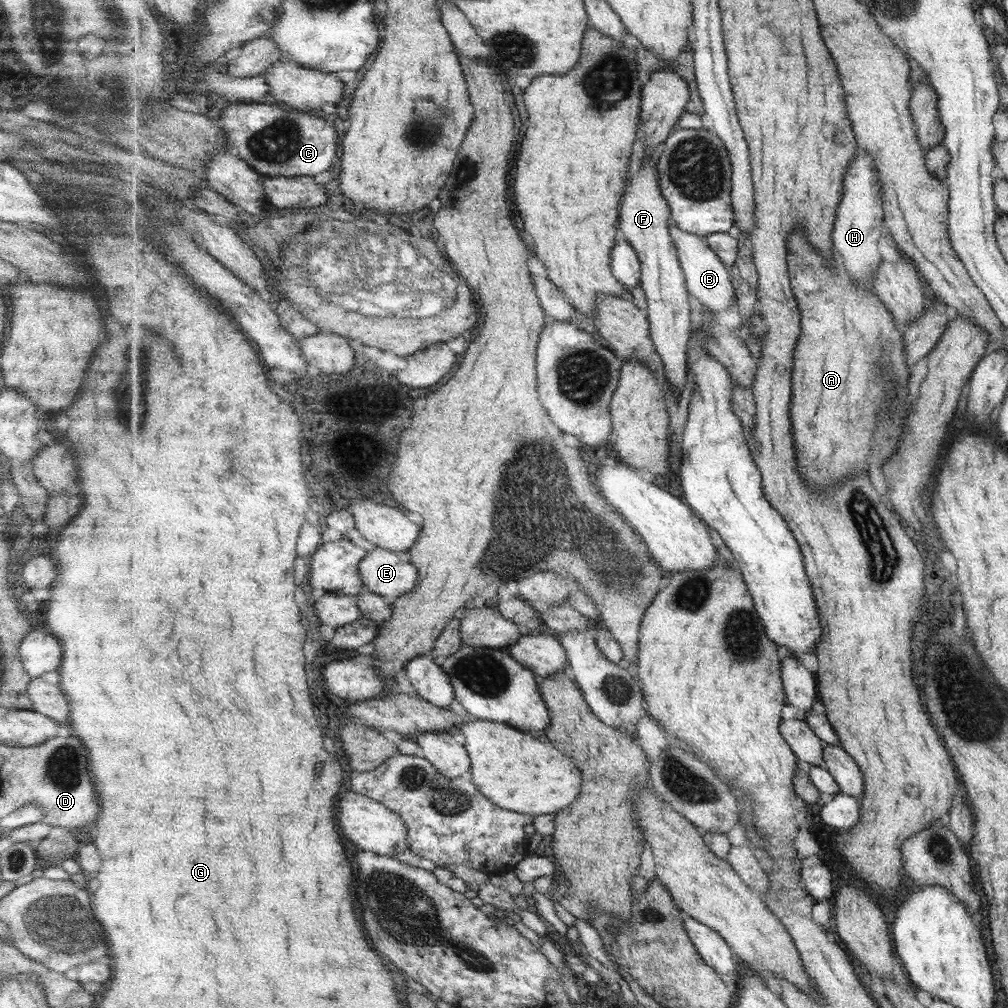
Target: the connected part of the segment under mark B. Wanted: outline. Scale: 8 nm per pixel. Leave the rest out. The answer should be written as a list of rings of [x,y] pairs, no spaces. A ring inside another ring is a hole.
[[[678,225],[670,226],[670,233],[674,237],[675,246],[678,247],[678,257],[682,263],[686,283],[690,292],[703,306],[713,312],[727,310],[733,306],[735,298],[735,286],[731,282],[730,267],[722,261],[722,258],[710,247],[706,237],[699,236],[683,230]]]

